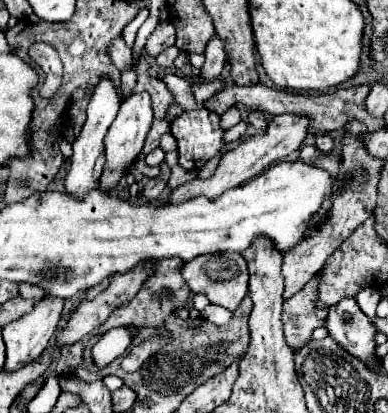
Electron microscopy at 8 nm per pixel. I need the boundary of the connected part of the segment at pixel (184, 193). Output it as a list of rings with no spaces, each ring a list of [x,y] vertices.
[[[285,113],[285,115],[273,115],[269,117],[269,125],[265,129],[265,133],[261,135],[251,135],[247,139],[243,139],[239,145],[235,145],[233,149],[229,149],[221,161],[219,161],[219,167],[215,169],[215,173],[209,177],[209,179],[193,179],[193,181],[187,181],[185,185],[179,185],[171,197],[167,199],[169,203],[183,203],[183,201],[189,201],[193,197],[211,197],[211,199],[217,199],[221,197],[227,189],[233,189],[237,185],[243,185],[245,181],[251,181],[253,177],[257,177],[259,173],[263,173],[271,163],[291,155],[295,149],[299,149],[299,145],[303,143],[305,139],[305,131],[307,131],[307,125],[309,125],[309,119],[305,115],[295,115],[295,113]]]

